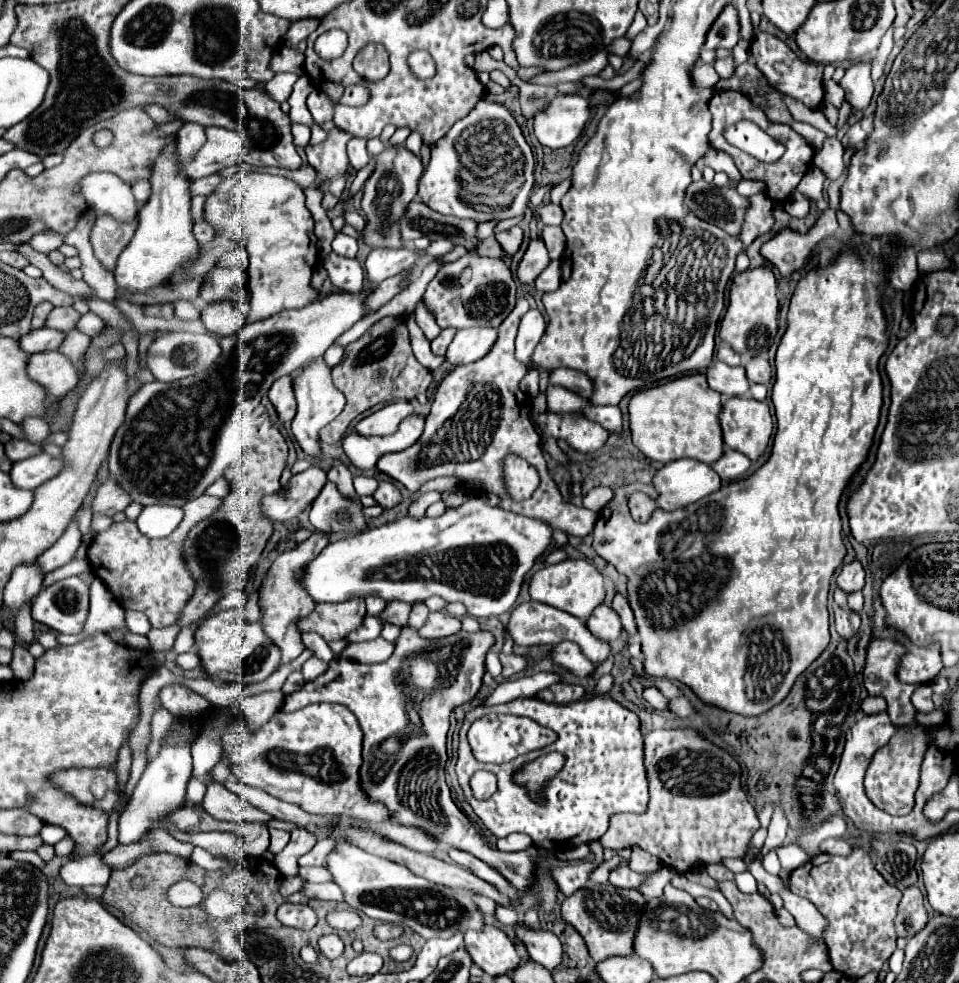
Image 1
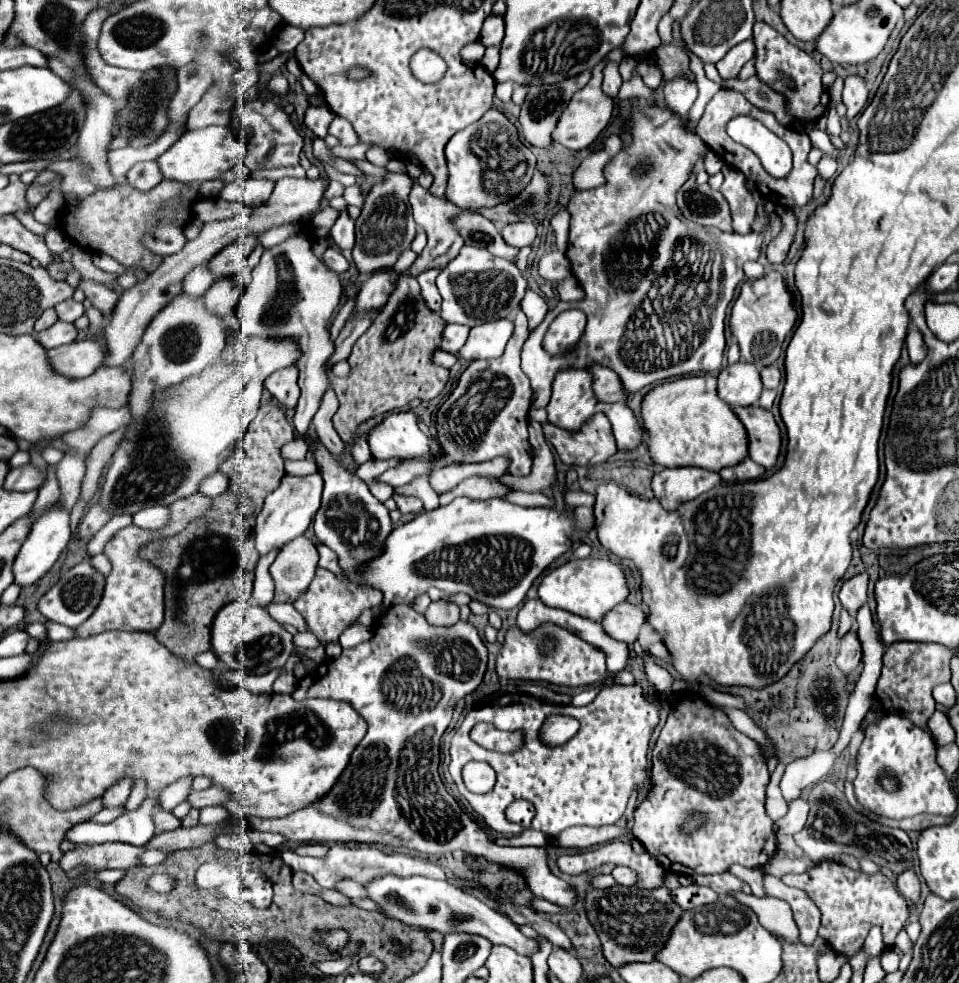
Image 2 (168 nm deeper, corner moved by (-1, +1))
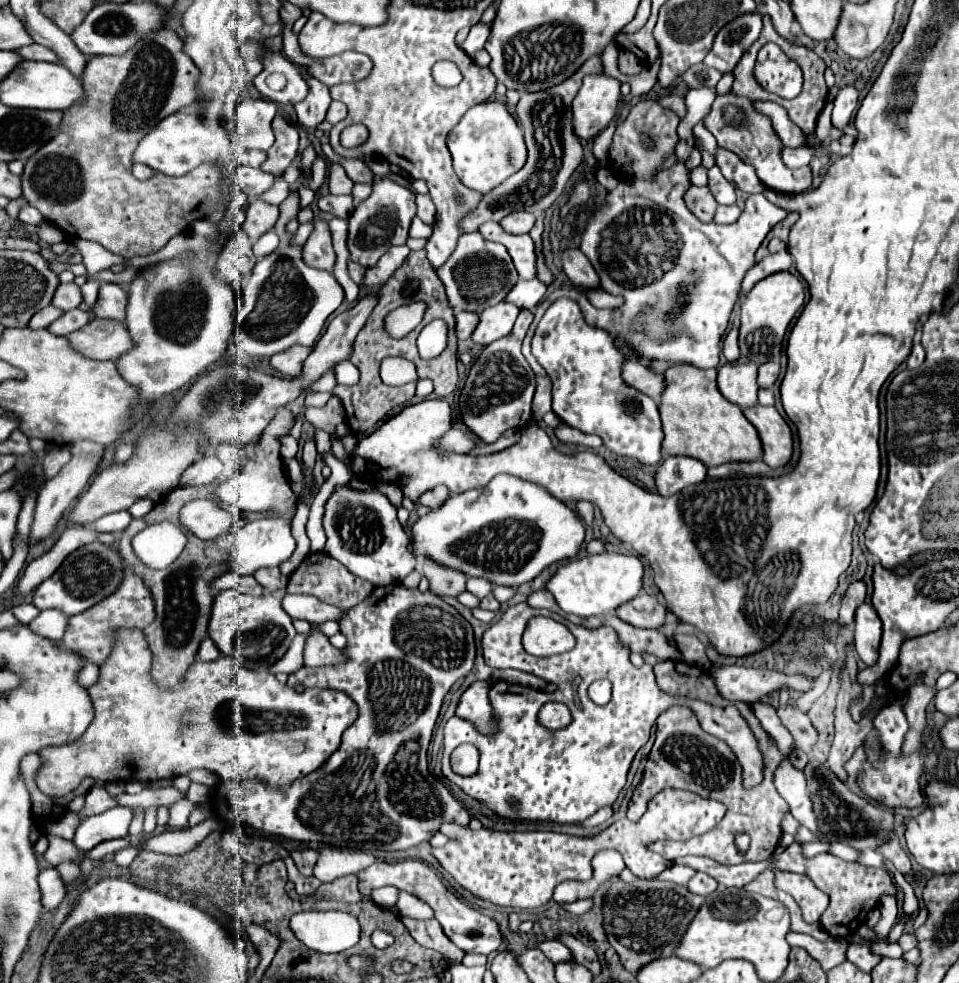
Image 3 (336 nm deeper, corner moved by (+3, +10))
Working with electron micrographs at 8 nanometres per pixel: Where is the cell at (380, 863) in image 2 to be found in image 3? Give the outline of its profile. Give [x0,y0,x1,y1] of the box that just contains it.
[358,860,502,954]

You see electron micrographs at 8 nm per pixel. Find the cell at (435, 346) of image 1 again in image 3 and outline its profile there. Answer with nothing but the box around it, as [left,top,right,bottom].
[456,312,480,340]

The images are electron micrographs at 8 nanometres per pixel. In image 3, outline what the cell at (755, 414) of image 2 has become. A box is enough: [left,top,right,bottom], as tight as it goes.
[744,404,794,470]

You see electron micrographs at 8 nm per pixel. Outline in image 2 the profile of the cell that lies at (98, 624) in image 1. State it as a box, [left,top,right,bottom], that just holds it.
[46,621,76,641]

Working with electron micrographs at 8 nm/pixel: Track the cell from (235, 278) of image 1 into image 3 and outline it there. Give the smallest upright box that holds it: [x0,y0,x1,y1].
[242,200,278,242]

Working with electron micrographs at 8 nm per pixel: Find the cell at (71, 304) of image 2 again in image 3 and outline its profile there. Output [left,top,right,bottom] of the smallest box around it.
[52,282,82,312]

